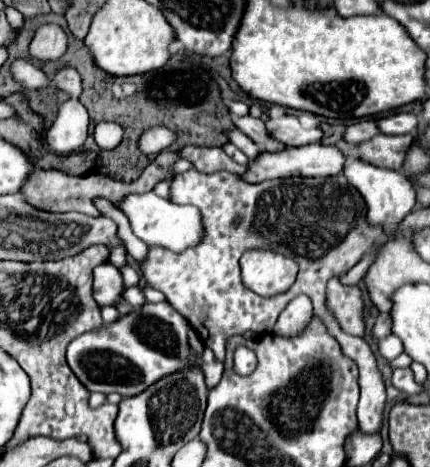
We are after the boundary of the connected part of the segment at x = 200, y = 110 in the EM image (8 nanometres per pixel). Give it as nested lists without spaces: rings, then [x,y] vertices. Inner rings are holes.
[[[69,36],[69,48],[59,60],[55,60],[55,62],[37,62],[37,60],[33,60],[33,64],[39,66],[47,74],[47,78],[53,78],[55,70],[65,66],[65,64],[77,68],[77,72],[81,74],[81,80],[83,80],[83,92],[79,96],[79,102],[87,108],[89,118],[91,118],[89,138],[83,144],[83,150],[97,152],[95,172],[99,172],[103,176],[109,176],[113,180],[131,182],[131,180],[135,180],[135,176],[141,174],[143,156],[137,148],[137,138],[149,126],[163,124],[163,126],[175,130],[177,132],[177,142],[175,142],[173,150],[179,150],[187,144],[193,144],[193,146],[223,146],[227,142],[223,132],[233,128],[229,110],[221,102],[219,88],[213,84],[215,80],[203,68],[195,68],[195,66],[177,68],[177,64],[171,62],[171,64],[165,66],[165,70],[147,72],[147,74],[129,76],[129,78],[115,78],[115,76],[109,76],[109,74],[101,72],[93,64],[91,54],[85,48],[85,44],[81,40],[75,40],[73,36]],[[103,120],[105,122],[115,122],[125,130],[121,144],[113,150],[99,150],[97,144],[93,142],[93,128],[95,128],[95,124],[99,124]]]

